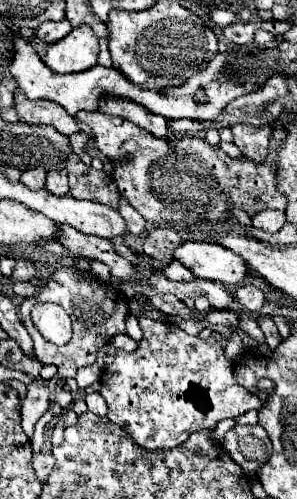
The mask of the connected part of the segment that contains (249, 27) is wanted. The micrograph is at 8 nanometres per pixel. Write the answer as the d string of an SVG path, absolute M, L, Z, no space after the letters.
M258 21L258 23L232 23L232 25L224 27L224 35L226 35L228 41L232 41L236 45L252 45L256 29L268 29L268 31L274 33L276 21L268 21L268 23L266 21Z

